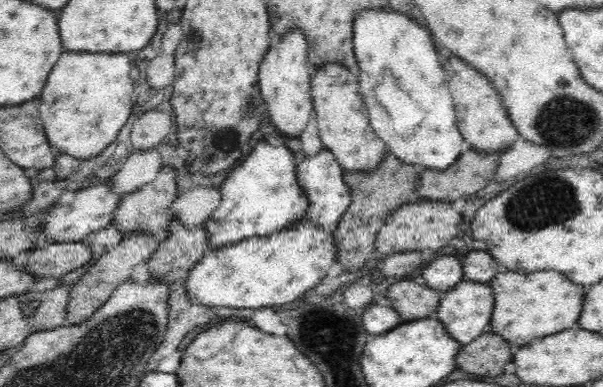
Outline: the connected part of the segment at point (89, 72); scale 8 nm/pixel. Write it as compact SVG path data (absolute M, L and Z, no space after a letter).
M64 52L48 76L48 82L42 92L42 102L40 102L40 116L44 120L43 126L50 144L60 148L60 152L74 156L77 160L90 160L102 154L111 142L116 140L121 131L120 128L127 126L127 121L132 114L132 99L135 91L134 80L130 76L132 64L134 62L130 62L126 53Z

